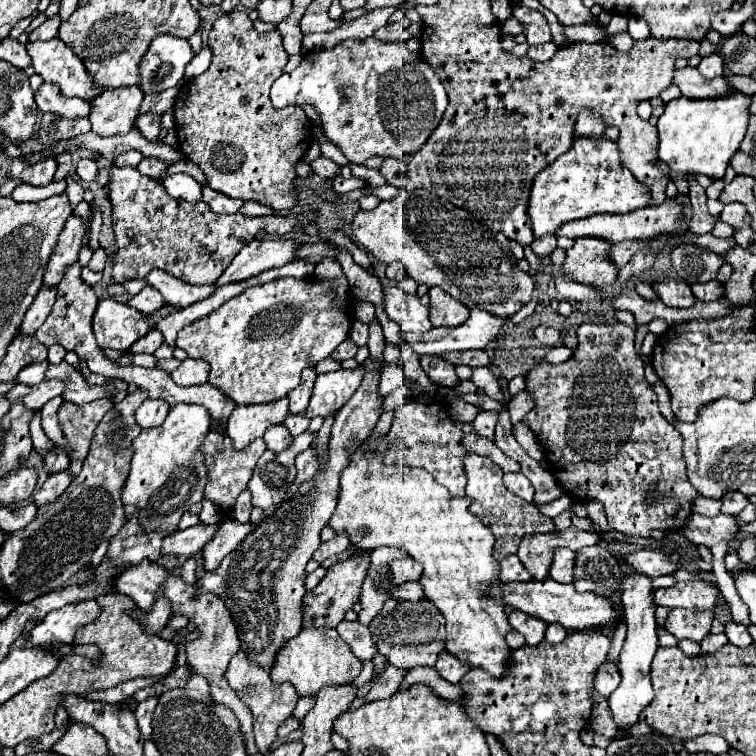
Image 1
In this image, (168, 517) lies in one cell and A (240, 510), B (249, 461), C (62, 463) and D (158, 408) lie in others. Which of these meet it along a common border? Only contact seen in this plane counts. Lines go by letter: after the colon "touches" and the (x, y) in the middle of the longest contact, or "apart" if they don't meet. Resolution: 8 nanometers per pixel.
A: apart
B: touches (205, 463)
C: apart
D: touches (159, 424)

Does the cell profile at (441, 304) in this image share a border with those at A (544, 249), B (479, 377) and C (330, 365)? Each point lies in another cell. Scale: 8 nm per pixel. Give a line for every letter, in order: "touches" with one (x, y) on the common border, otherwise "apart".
A: apart
B: apart
C: apart

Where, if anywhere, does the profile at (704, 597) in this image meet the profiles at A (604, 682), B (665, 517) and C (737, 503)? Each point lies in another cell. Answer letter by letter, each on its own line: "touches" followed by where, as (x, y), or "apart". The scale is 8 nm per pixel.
A: apart
B: apart
C: apart

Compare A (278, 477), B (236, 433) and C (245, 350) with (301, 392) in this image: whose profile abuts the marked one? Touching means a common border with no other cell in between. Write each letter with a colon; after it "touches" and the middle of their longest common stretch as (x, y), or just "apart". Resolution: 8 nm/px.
A: apart
B: touches (288, 404)
C: touches (301, 379)

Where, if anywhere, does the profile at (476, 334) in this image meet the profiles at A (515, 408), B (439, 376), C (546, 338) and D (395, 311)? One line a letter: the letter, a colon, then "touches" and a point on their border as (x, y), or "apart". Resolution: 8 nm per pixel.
A: apart
B: touches (429, 354)
C: apart
D: touches (417, 332)

